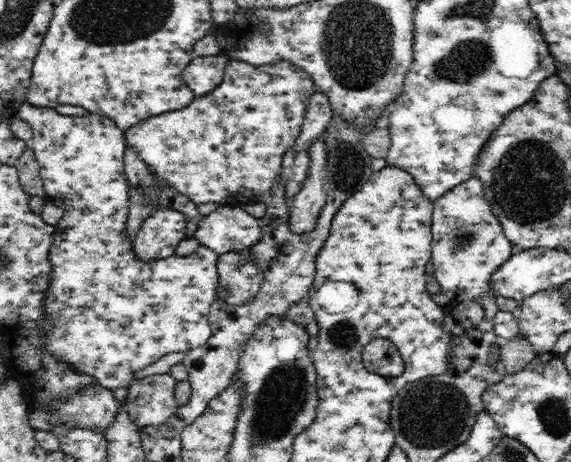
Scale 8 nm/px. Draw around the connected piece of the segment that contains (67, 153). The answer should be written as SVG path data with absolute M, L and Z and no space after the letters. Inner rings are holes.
M28 101L22 103L22 106L18 109L17 117L25 120L32 127L33 140L31 149L34 150L36 155L39 174L43 179L48 202L62 208L65 216L65 219L61 219L58 224L55 224L50 246L49 259L52 264L52 274L50 274L50 288L43 304L43 316L45 316L45 322L47 322L43 328L43 336L45 336L43 349L47 350L58 360L68 363L74 370L97 378L99 384L103 387L115 391L117 386L121 386L123 389L127 388L129 384L136 380L134 379L135 372L150 366L152 362L160 360L165 354L169 352L191 351L206 344L212 332L209 312L211 305L216 299L216 282L219 279L217 272L219 254L211 248L201 245L196 252L185 257L174 254L165 259L160 258L160 260L144 262L135 255L133 243L126 234L129 217L129 193L123 162L128 146L125 132L118 128L118 125L111 118L95 112L89 112L80 116L68 116L62 115L50 107L34 106Z

